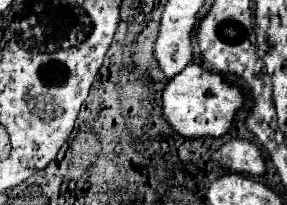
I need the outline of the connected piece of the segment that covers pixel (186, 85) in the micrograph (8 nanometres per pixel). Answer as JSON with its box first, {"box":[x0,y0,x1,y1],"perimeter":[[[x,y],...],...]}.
{"box":[162,64,242,138],"perimeter":[[[188,64],[180,74],[168,80],[162,96],[162,116],[168,126],[184,138],[218,138],[230,130],[234,114],[242,106],[242,100],[242,92],[236,84],[226,82],[220,74],[208,72],[198,64]]]}

